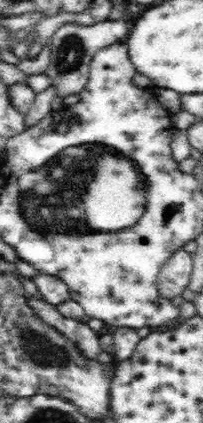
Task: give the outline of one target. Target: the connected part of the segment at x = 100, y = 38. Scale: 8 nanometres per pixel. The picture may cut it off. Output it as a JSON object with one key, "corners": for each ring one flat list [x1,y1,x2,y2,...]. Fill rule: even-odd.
{"corners":[[128,18,119,20,104,20,92,25,79,25,75,22,64,23,53,33,49,41,51,49,50,64,46,75,50,77,50,83,58,88,59,96,79,93,90,76,90,65,93,55,105,45,124,41,133,26]]}

